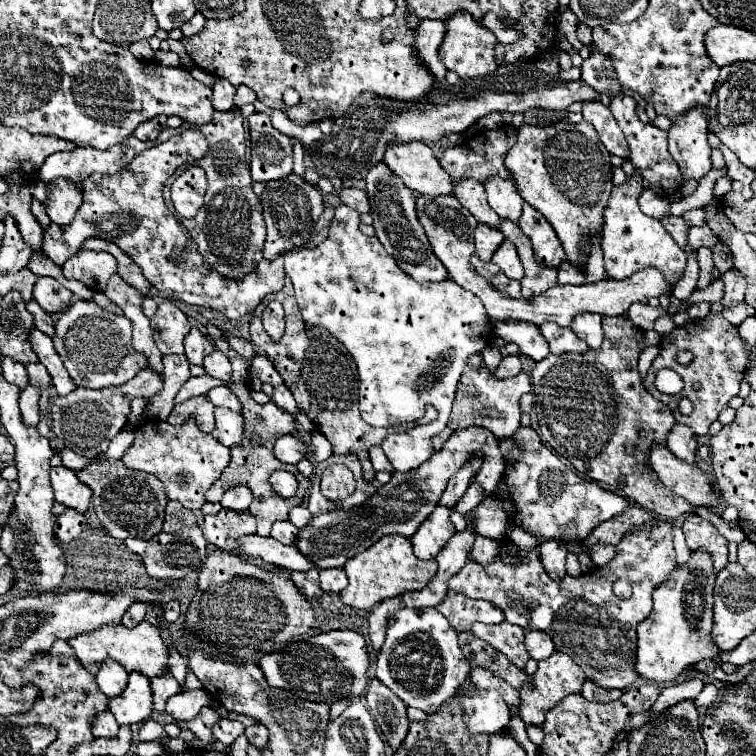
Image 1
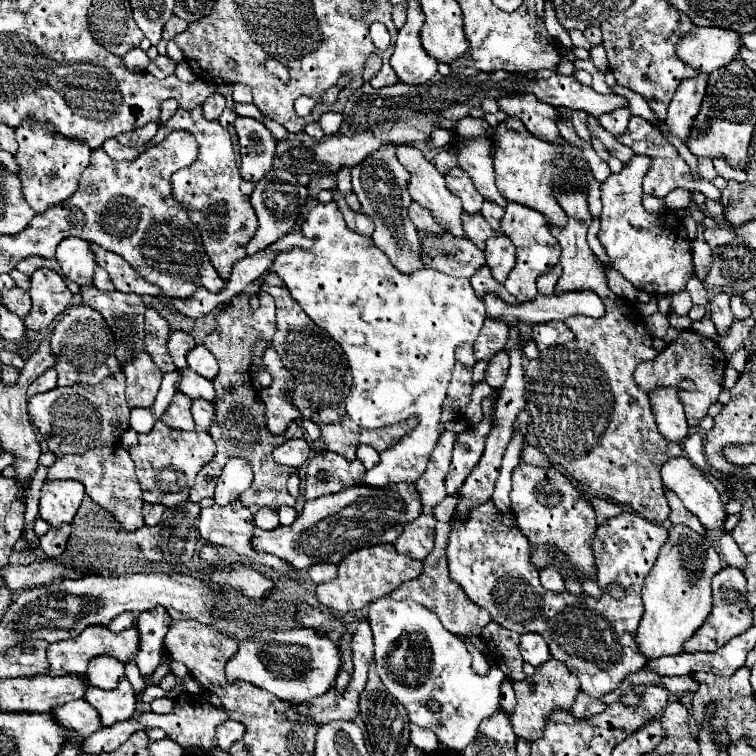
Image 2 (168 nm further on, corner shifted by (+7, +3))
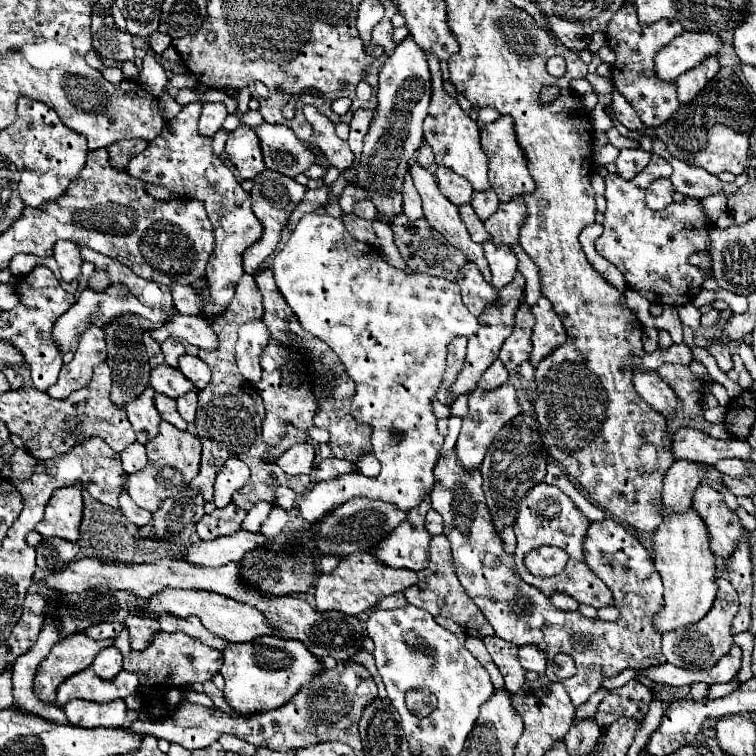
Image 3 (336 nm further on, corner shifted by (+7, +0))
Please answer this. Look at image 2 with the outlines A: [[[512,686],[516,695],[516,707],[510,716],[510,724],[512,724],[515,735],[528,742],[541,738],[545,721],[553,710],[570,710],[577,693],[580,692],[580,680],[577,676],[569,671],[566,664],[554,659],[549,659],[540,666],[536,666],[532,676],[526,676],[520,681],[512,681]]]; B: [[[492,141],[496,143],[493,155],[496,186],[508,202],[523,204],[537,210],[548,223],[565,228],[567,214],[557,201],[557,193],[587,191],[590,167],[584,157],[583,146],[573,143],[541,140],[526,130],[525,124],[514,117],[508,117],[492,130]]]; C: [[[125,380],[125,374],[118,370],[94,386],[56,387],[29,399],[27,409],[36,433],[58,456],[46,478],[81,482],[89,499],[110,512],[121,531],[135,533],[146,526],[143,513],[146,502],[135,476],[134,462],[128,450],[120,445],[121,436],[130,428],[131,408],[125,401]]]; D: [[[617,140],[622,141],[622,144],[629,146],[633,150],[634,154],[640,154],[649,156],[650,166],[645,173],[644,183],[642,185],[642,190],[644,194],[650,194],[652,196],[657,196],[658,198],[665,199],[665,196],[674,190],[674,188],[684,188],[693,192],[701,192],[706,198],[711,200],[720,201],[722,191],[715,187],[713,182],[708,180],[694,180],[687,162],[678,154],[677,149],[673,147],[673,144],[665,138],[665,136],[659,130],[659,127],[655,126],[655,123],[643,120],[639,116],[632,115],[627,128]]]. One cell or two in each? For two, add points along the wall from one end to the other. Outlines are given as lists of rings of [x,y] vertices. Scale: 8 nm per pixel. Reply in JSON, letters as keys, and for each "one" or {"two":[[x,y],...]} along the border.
{"A":"one","B":"one","C":{"two":[[119,445],[94,447],[82,453],[66,453],[58,457]]},"D":"one"}

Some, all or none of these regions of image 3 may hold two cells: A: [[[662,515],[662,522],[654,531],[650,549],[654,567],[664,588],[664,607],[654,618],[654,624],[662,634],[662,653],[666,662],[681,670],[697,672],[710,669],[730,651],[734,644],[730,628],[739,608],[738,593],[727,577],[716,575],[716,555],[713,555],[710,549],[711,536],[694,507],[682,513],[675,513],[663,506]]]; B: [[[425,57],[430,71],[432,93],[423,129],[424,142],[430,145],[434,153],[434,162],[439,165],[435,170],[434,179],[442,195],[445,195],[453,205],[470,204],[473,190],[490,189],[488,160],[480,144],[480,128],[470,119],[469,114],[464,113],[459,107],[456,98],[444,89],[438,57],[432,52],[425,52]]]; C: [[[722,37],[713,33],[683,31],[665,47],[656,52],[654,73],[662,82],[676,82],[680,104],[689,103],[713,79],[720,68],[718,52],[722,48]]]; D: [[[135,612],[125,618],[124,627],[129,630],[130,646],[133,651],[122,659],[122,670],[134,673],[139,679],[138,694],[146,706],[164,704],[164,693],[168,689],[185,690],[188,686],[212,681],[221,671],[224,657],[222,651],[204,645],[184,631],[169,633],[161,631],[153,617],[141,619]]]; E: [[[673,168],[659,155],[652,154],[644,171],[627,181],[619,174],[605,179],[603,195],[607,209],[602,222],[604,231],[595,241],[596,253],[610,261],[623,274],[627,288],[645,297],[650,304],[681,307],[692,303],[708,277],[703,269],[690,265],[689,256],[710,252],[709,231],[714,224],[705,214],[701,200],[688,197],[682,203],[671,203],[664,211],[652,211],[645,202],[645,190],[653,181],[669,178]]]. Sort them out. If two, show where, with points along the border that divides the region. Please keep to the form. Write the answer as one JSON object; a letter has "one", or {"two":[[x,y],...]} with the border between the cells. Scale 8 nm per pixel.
{"A":{"two":[[716,575],[715,596],[707,612],[690,625],[661,633]]},"B":{"two":[[439,165],[448,166],[457,174],[463,176],[474,189]]},"C":{"two":[[717,54],[709,54],[701,62],[685,70],[676,81]]},"D":{"two":[[160,630],[144,648],[133,650]]},"E":"one"}

